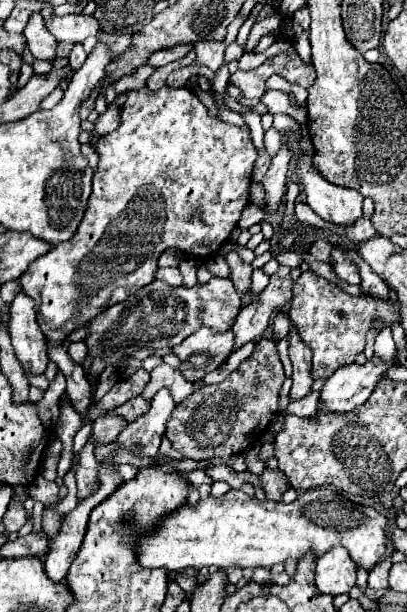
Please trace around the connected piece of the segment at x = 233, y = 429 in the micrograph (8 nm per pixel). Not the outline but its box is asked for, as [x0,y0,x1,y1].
[164,338,284,458]

